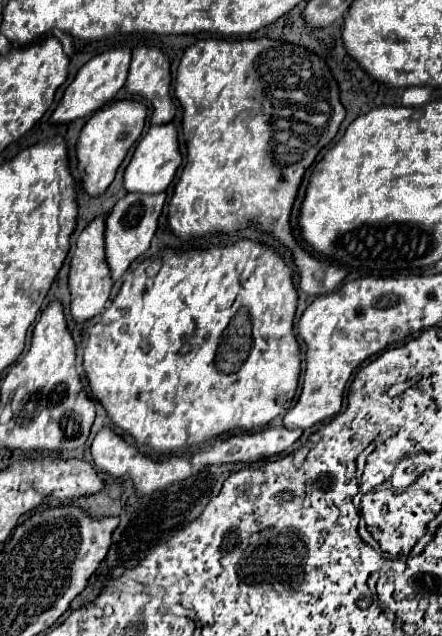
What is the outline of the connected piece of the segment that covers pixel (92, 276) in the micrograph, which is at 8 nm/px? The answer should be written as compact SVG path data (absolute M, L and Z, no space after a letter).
M97 217L83 229L83 233L77 239L75 253L71 257L69 293L71 293L71 317L75 323L85 323L95 315L99 315L105 309L105 303L109 301L109 293L113 287L103 251L103 221L105 217Z

